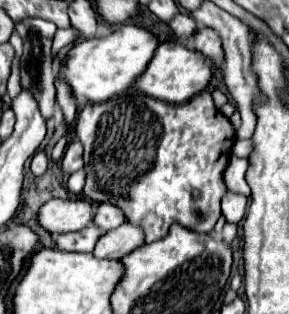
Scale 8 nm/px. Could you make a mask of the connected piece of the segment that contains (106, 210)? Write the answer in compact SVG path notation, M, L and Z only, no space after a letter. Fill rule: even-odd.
M102 202L94 210L94 224L106 232L106 230L112 230L112 228L124 224L124 214L120 214L120 210L116 210L116 206Z

